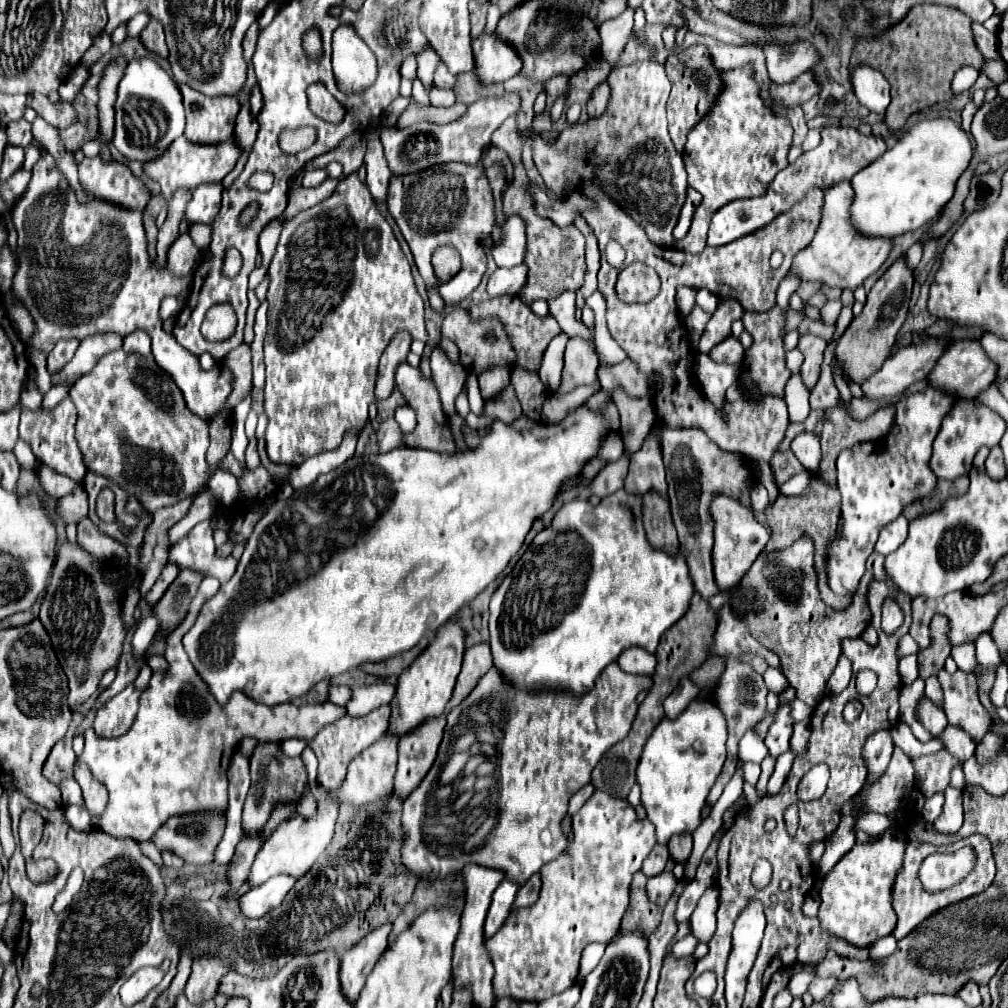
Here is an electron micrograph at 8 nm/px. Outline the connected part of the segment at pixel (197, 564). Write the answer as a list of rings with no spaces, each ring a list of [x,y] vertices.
[[[208,520],[198,522],[180,542],[170,546],[168,562],[174,562],[178,568],[188,568],[188,570],[200,572],[204,576],[214,576],[214,578],[220,580],[220,584],[226,584],[232,578],[232,574],[236,572],[236,564],[238,564],[238,560],[234,556],[222,558],[222,556],[216,554],[216,546],[214,546],[214,540],[212,540],[212,528],[210,528]]]

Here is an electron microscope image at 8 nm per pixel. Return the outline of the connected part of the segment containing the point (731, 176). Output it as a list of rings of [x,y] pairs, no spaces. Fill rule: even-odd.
[[[750,68],[722,72],[722,78],[726,84],[724,92],[704,120],[692,128],[682,152],[688,184],[702,194],[702,204],[694,212],[686,238],[676,242],[676,248],[692,254],[706,248],[706,232],[712,212],[736,198],[764,196],[774,176],[788,166],[786,156],[792,142],[792,126],[786,118],[776,116],[760,98]]]

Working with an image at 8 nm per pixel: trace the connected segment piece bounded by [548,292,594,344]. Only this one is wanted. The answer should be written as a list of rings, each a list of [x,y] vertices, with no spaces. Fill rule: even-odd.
[[[562,292],[558,298],[550,298],[550,314],[558,320],[560,328],[570,338],[582,338],[594,344],[594,334],[588,326],[584,326],[580,320],[576,320],[576,294],[574,292]]]

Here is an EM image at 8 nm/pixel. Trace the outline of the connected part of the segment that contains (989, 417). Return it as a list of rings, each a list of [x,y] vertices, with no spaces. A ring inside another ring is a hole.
[[[960,398],[954,402],[948,416],[944,416],[942,428],[934,440],[934,458],[932,458],[932,470],[938,478],[954,480],[962,474],[968,474],[972,468],[972,458],[982,446],[996,446],[1000,444],[1002,436],[1006,432],[1006,422],[988,406],[976,402],[974,398],[966,400]]]

